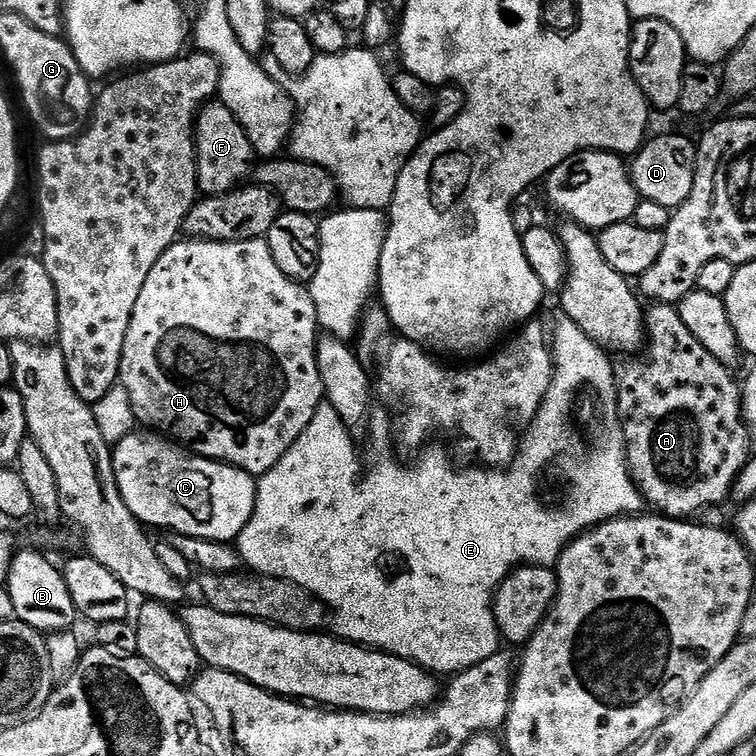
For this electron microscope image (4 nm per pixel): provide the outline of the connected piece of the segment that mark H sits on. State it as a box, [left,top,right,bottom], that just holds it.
[119,238,324,478]

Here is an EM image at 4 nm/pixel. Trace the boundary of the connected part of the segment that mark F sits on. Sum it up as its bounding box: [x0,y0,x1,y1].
[196,102,254,197]

